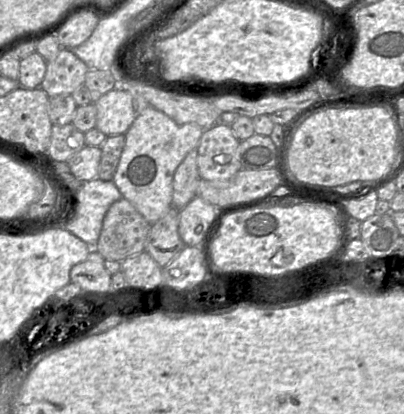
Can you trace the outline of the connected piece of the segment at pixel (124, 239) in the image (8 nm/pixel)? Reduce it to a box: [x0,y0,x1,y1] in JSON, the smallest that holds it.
[96,197,151,261]

